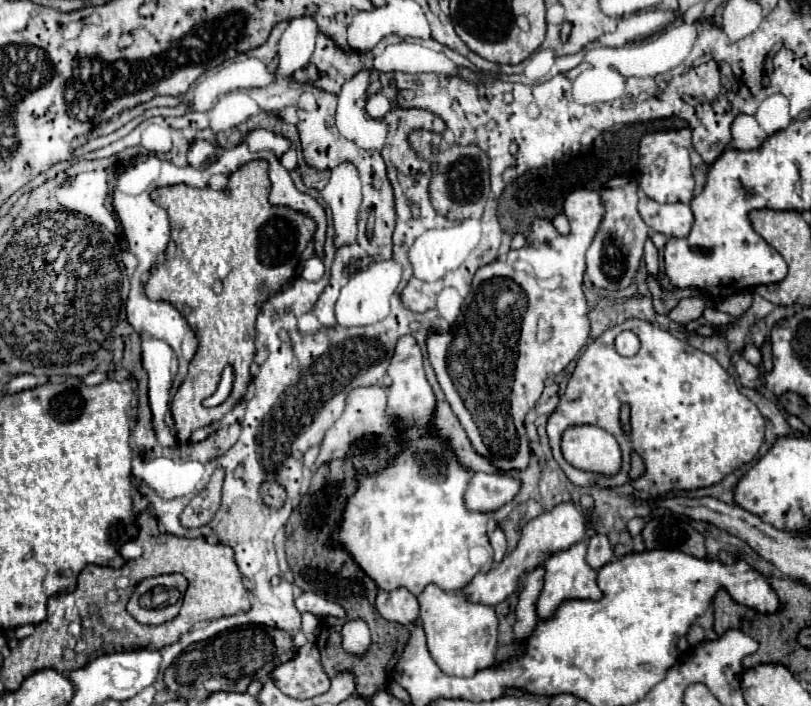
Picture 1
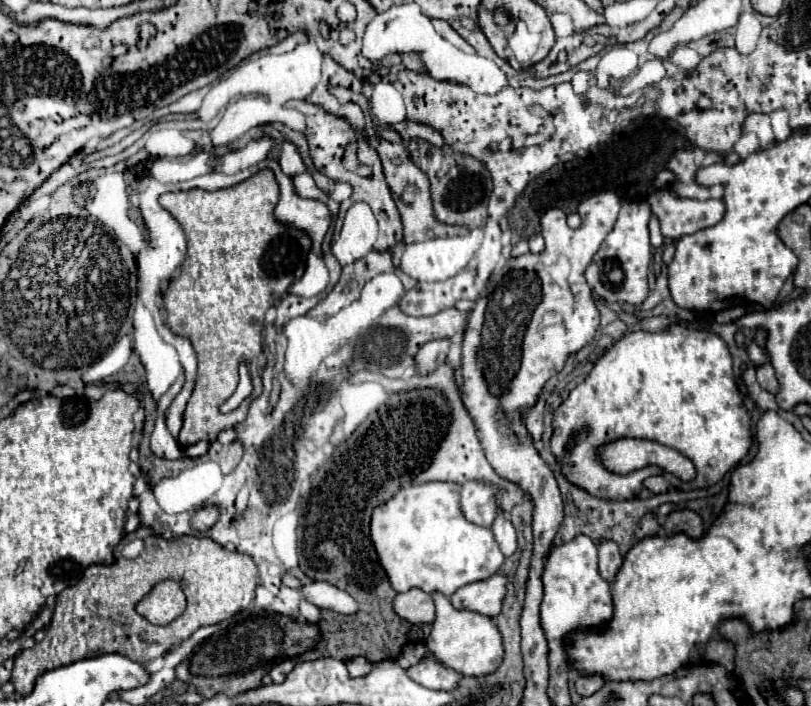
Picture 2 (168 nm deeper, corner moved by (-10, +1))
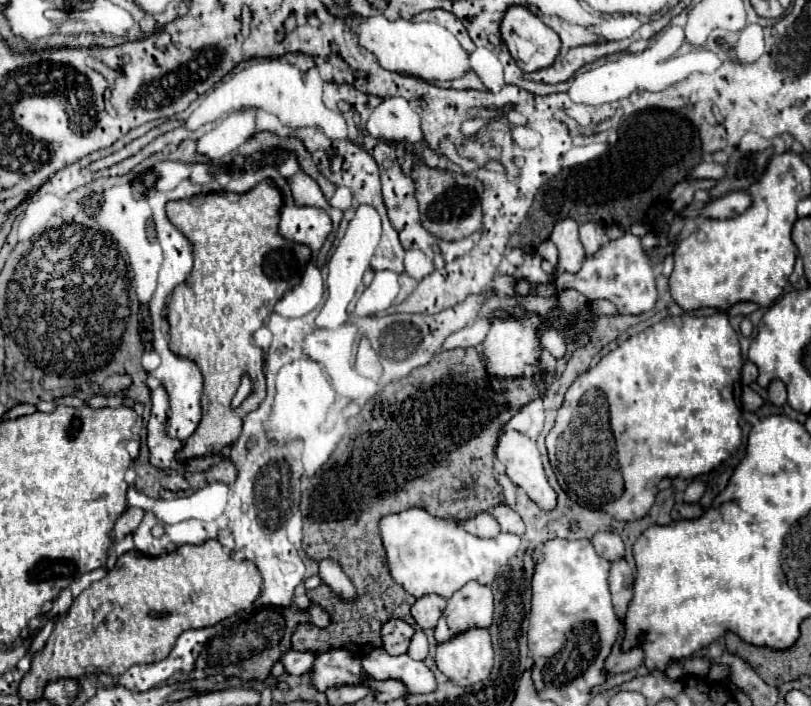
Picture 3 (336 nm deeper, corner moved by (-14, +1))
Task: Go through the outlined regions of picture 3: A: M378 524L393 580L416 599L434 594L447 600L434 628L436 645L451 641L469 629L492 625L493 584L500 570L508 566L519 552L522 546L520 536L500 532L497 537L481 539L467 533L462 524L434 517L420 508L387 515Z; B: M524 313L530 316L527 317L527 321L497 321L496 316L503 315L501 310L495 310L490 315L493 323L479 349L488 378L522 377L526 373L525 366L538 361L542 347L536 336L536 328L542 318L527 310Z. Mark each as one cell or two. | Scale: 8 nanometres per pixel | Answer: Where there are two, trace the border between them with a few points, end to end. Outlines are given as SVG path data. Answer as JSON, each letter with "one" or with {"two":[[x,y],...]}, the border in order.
{"A":{"two":[[492,586],[471,580],[461,586],[447,600]]},"B":"one"}

